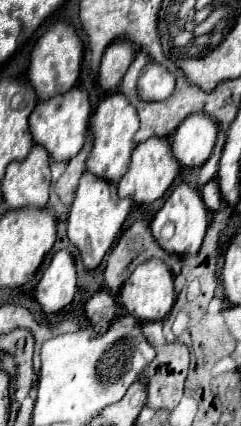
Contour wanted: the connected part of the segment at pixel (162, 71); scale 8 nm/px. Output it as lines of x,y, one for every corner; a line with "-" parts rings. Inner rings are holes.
150,60
138,80
138,94
142,100
166,100
174,92
174,76
166,66

